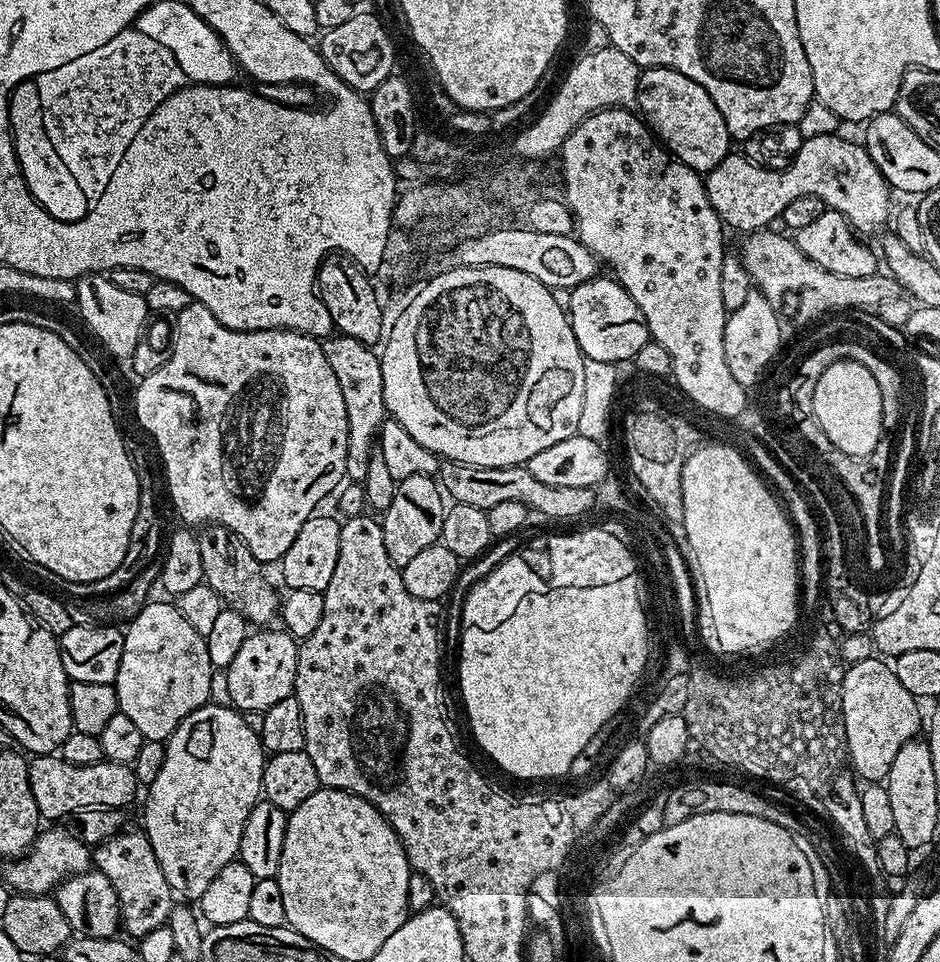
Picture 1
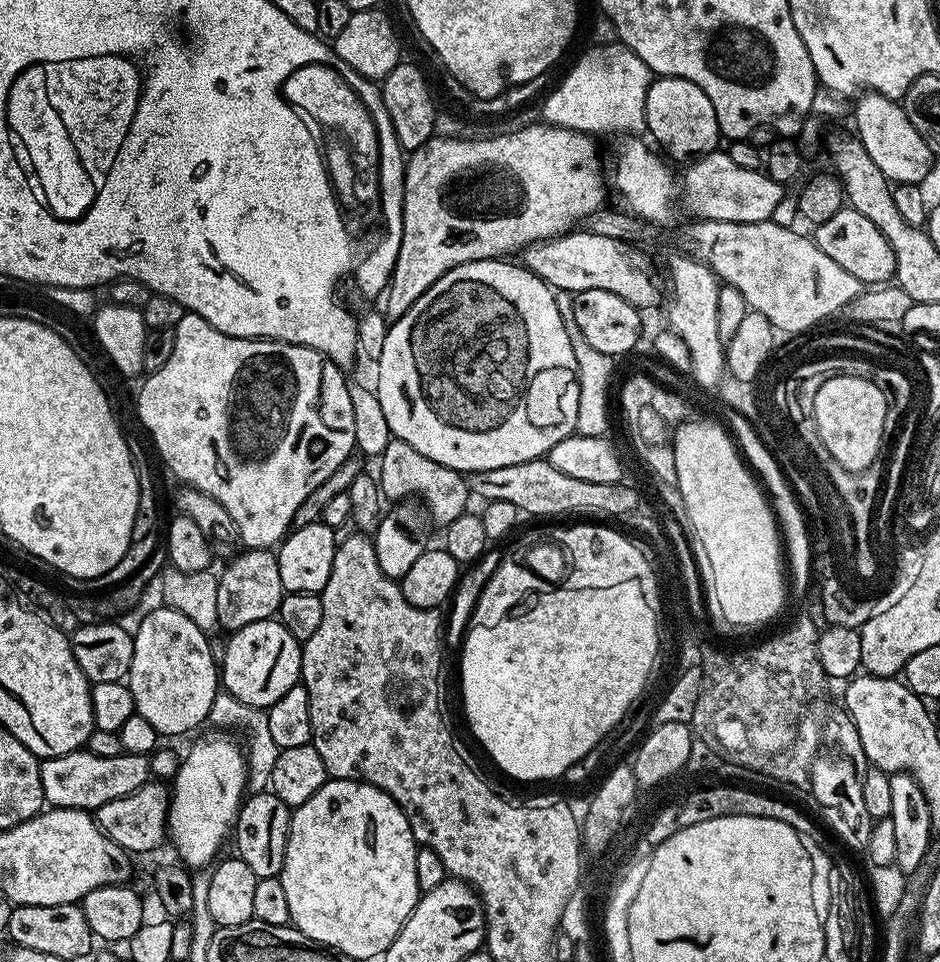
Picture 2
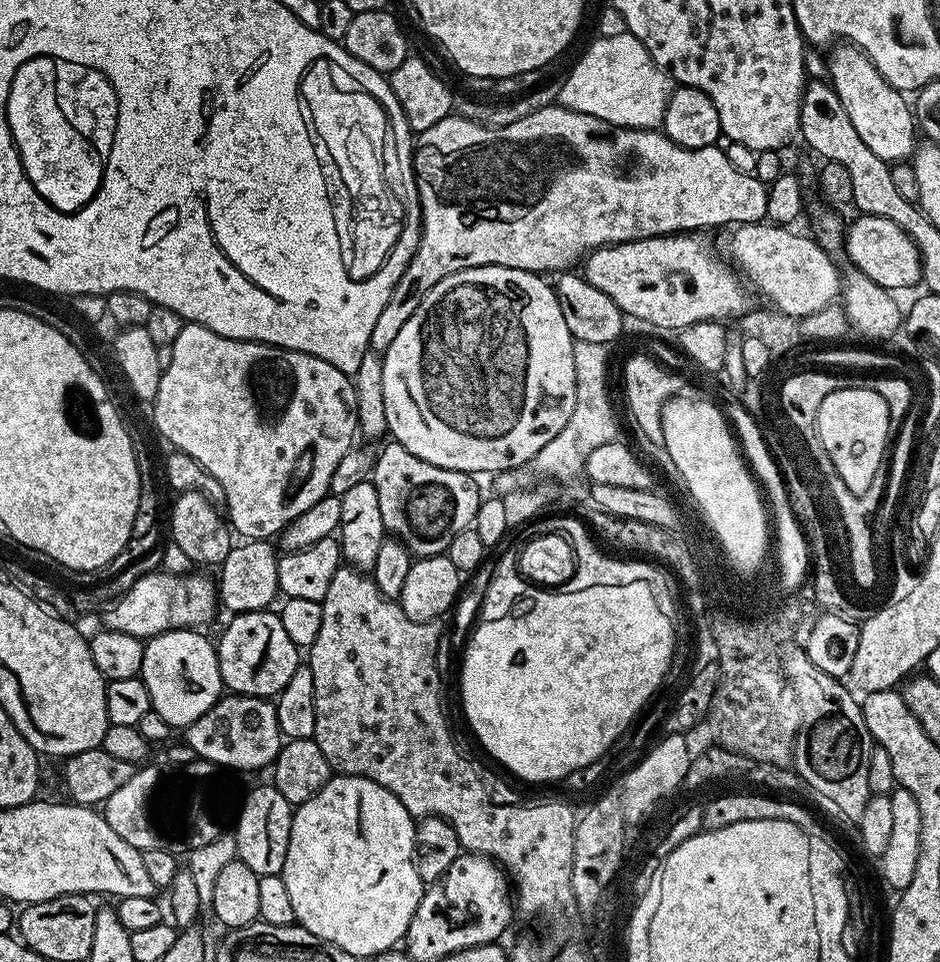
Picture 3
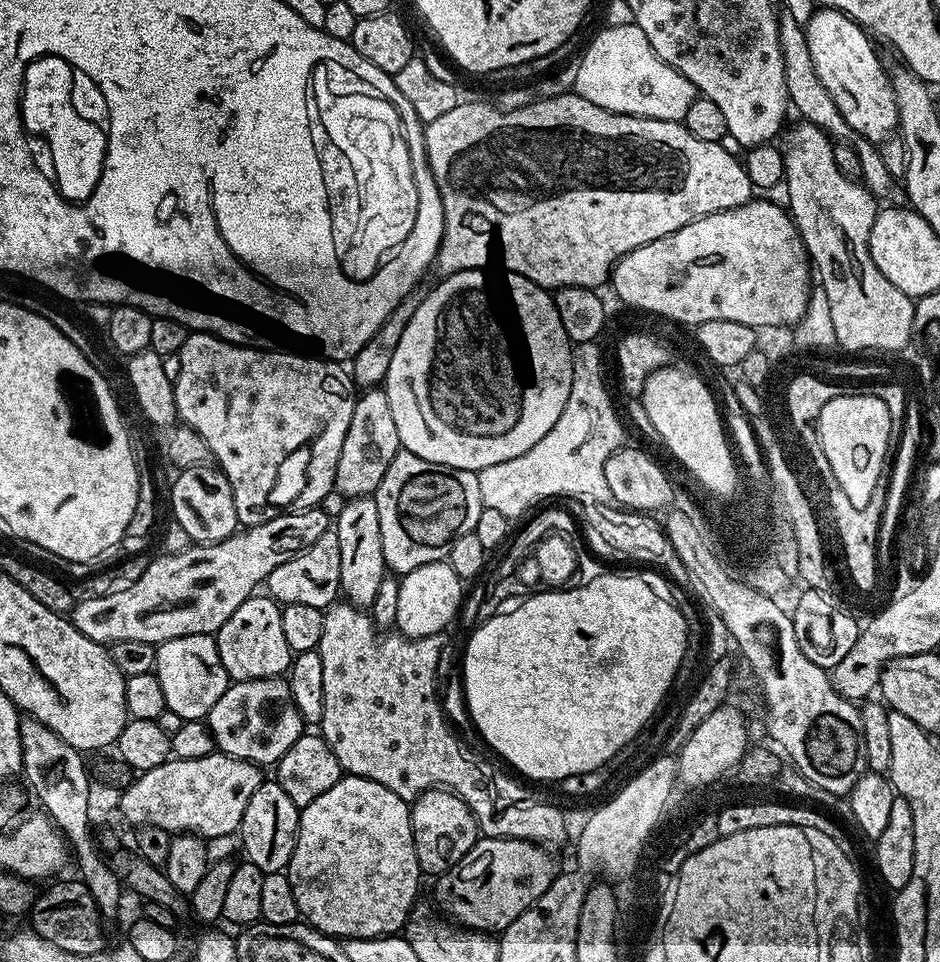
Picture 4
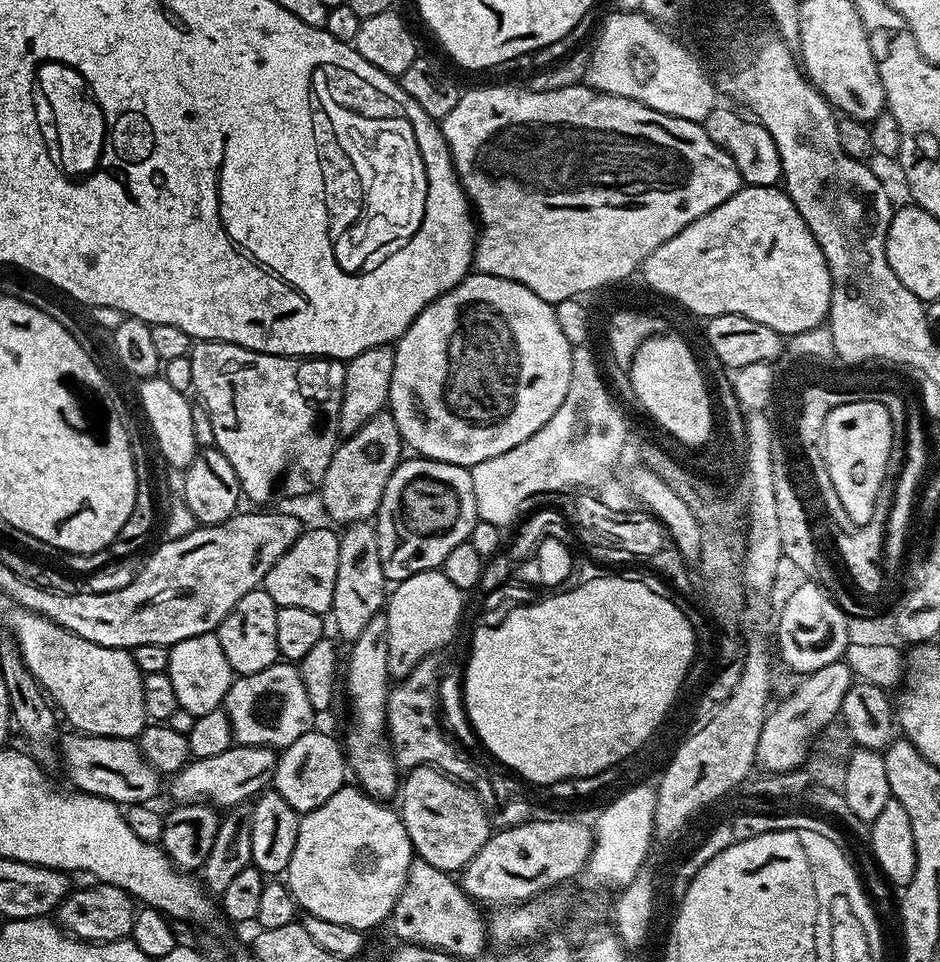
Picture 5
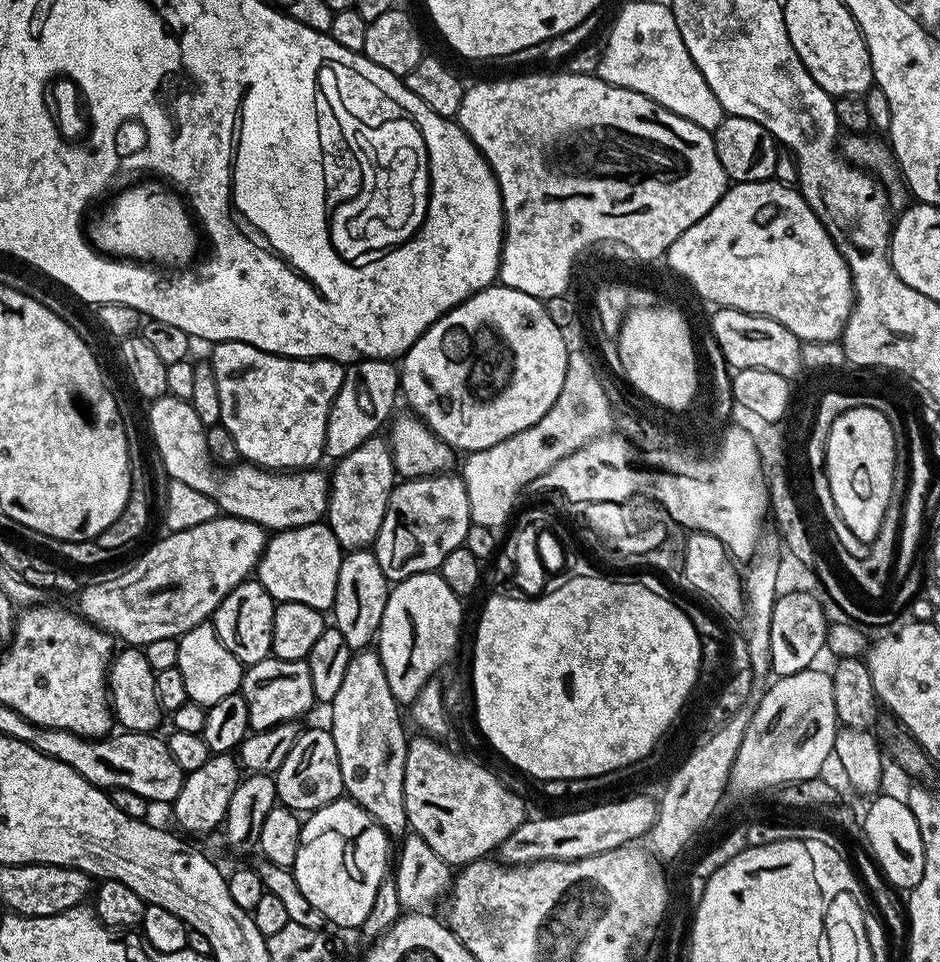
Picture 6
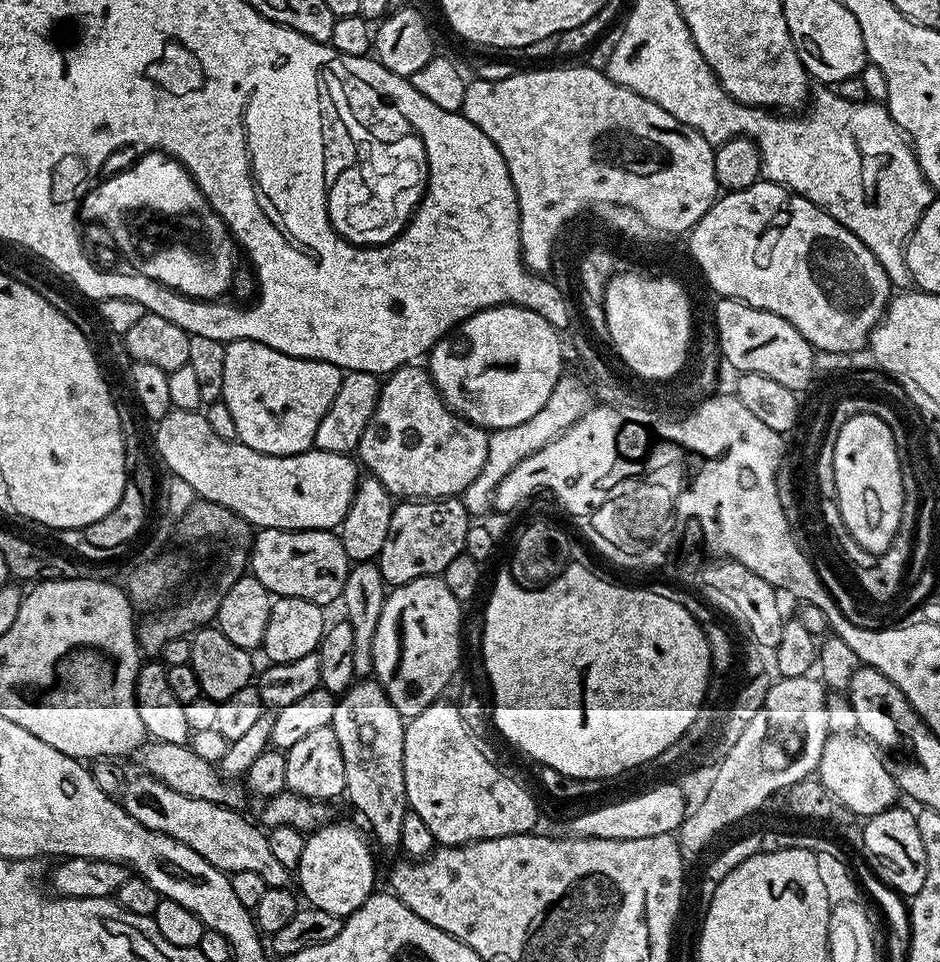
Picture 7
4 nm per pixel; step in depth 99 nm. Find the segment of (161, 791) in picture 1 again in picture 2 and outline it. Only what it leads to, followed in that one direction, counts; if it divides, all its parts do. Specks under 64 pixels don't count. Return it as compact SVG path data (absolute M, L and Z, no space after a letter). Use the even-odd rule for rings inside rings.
M208 730L205 736L198 737L188 753L183 753L180 769L170 784L168 836L180 855L179 863L192 870L203 864L211 865L217 859L216 851L227 836L229 839L233 835L236 816L246 796L248 762L241 745L239 748L227 735L224 730ZM208 788L216 788L217 794L224 796L224 804L220 800L208 800Z

